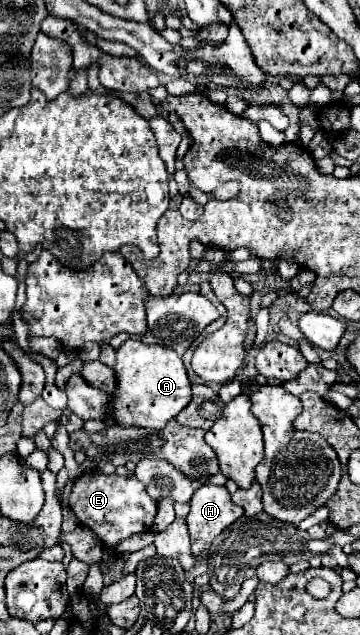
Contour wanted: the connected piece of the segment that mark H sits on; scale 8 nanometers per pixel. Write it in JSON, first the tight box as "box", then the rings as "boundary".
{"box":[186,484,244,560],"boundary":[[[202,484],[192,496],[190,514],[186,516],[194,558],[206,560],[206,548],[212,544],[212,540],[242,514],[244,510],[232,504],[224,486]]]}

